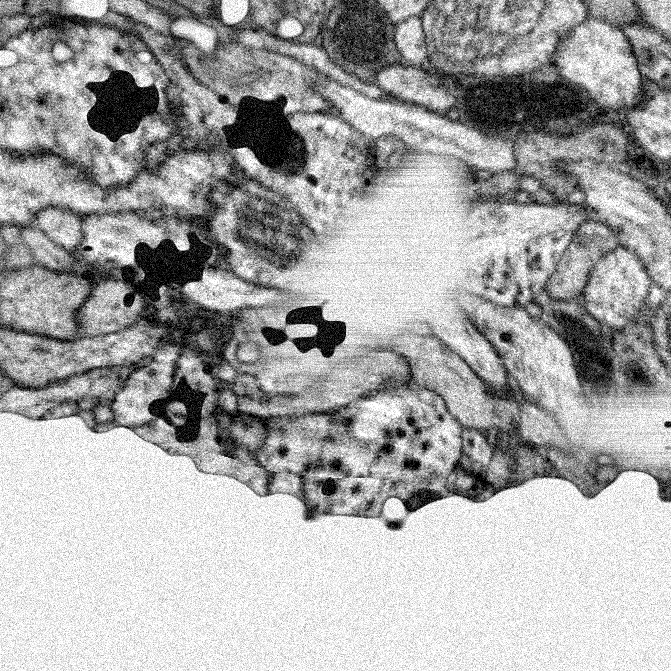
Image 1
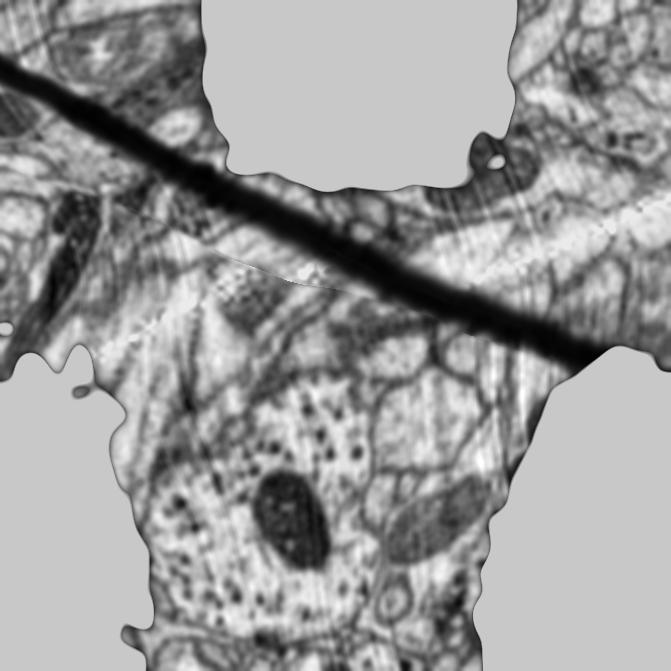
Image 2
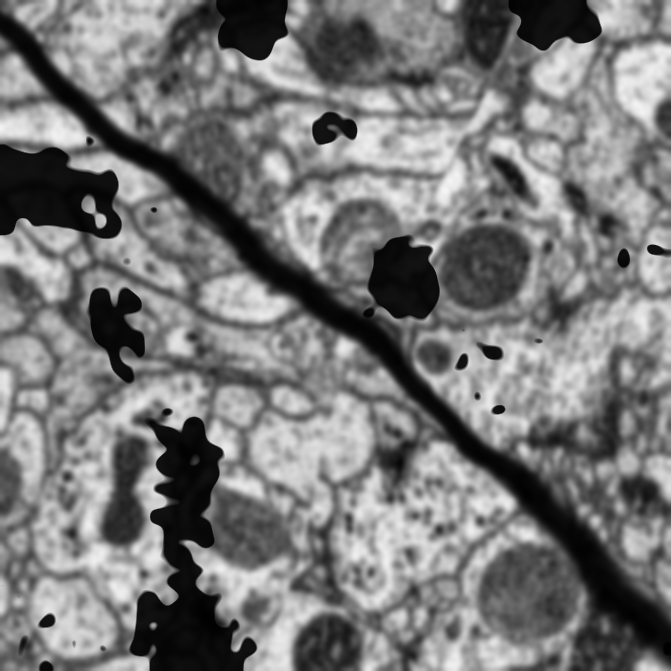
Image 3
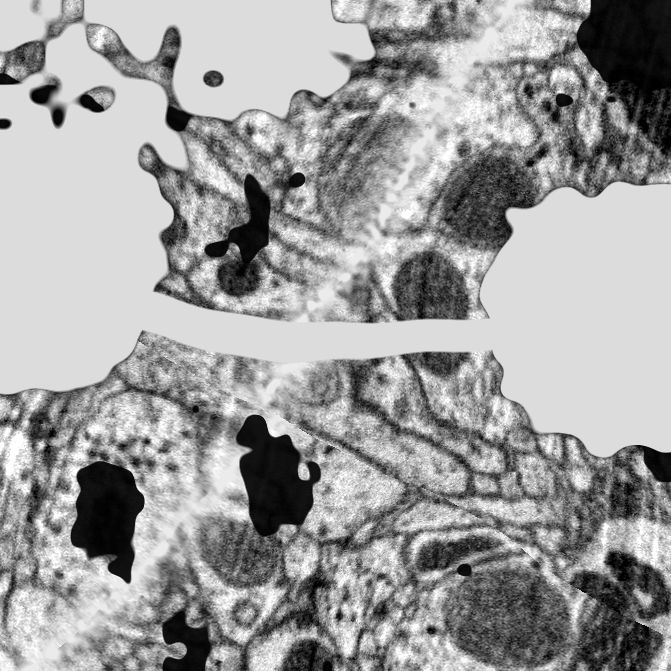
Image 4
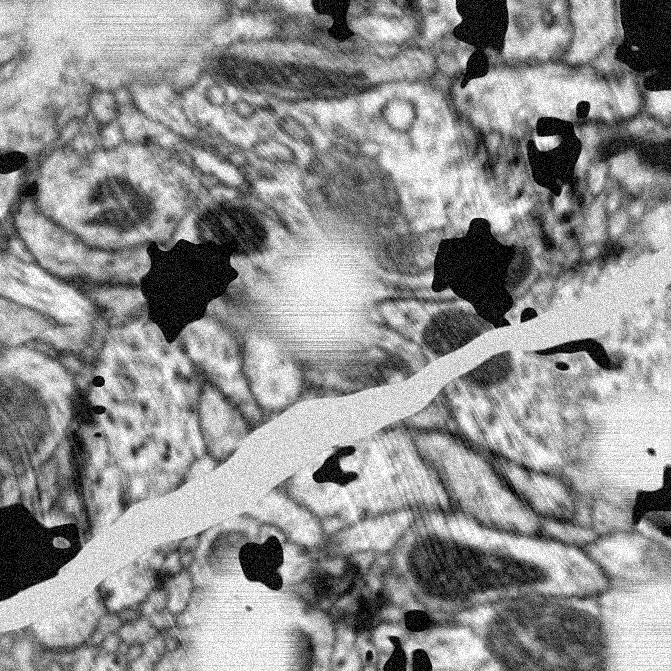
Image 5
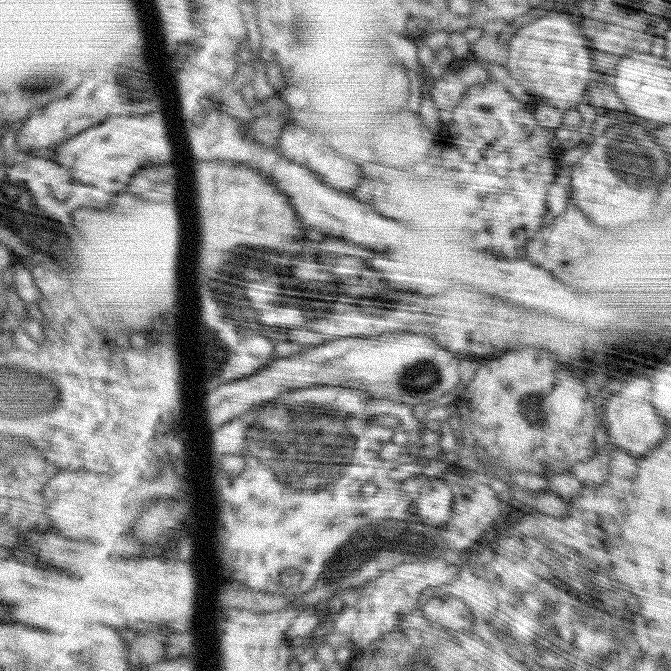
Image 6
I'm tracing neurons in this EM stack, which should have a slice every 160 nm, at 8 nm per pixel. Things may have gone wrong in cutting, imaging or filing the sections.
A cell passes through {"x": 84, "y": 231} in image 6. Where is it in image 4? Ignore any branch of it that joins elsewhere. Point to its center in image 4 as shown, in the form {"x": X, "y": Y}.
{"x": 538, "y": 477}

